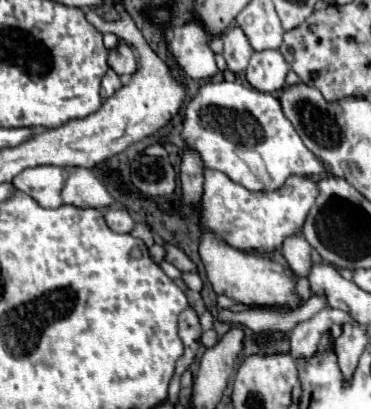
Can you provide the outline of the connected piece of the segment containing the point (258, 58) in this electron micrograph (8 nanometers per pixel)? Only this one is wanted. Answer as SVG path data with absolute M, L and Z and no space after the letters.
M280 50L254 52L246 68L246 80L260 92L278 92L284 86L288 64Z

